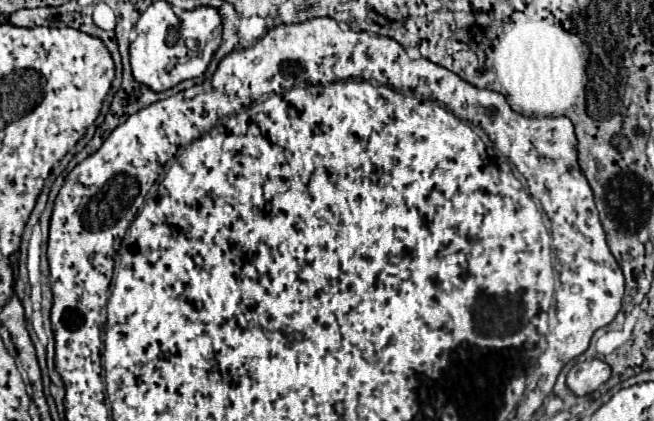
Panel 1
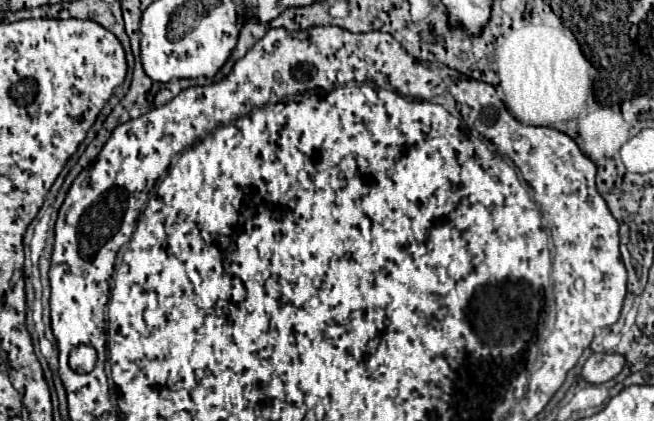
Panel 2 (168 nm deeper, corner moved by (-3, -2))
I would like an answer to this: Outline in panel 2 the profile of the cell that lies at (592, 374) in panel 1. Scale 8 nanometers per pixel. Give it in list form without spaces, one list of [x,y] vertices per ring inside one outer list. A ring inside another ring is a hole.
[[[591,354],[583,364],[581,378],[589,384],[603,384],[613,380],[623,370],[623,356],[619,354]]]

